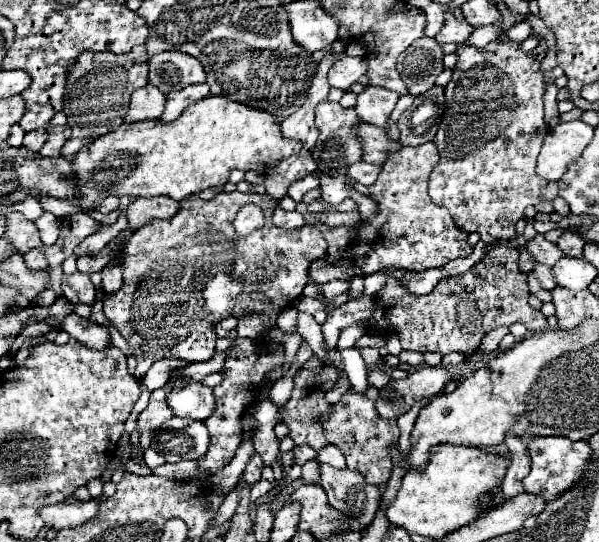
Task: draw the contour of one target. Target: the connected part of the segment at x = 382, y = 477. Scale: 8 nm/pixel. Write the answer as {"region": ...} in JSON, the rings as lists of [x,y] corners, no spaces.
{"region":[[[367,388],[365,394],[347,392],[331,410],[327,418],[321,418],[327,442],[335,444],[347,458],[349,470],[359,470],[369,484],[387,484],[391,476],[389,446],[399,440],[399,428],[395,420],[381,420],[375,410],[377,388]]]}

